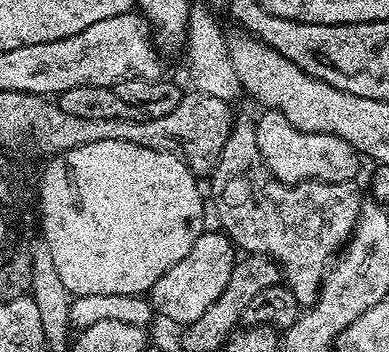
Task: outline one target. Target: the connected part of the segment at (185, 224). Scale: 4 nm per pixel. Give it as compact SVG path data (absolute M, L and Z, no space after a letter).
M102 139L102 143L86 143L86 147L74 147L70 151L62 151L51 158L52 161L44 169L40 177L40 209L38 208L38 229L42 234L44 246L54 258L54 267L66 291L73 297L86 295L130 295L139 297L147 294L178 263L178 259L186 259L190 247L205 233L204 231L204 206L206 197L200 194L200 185L197 174L193 173L181 157L174 153L154 151L150 147L138 147L138 143L122 143L118 139Z

